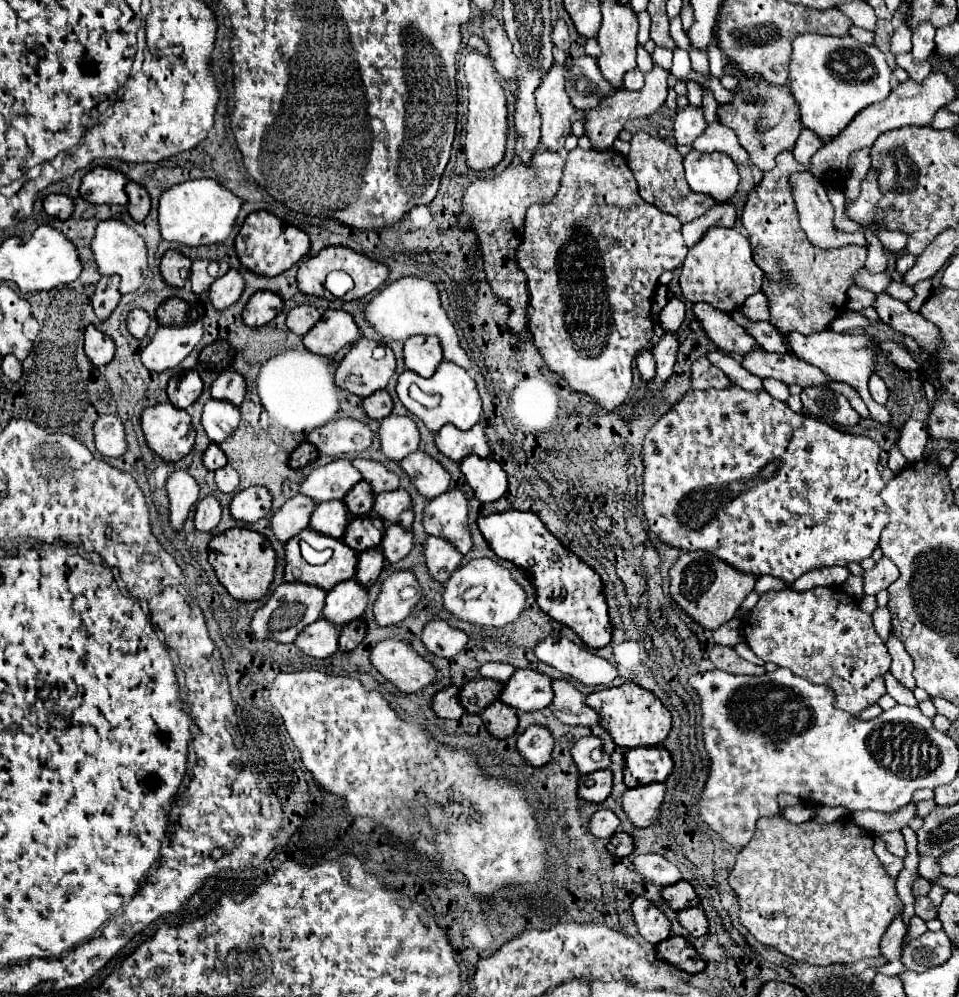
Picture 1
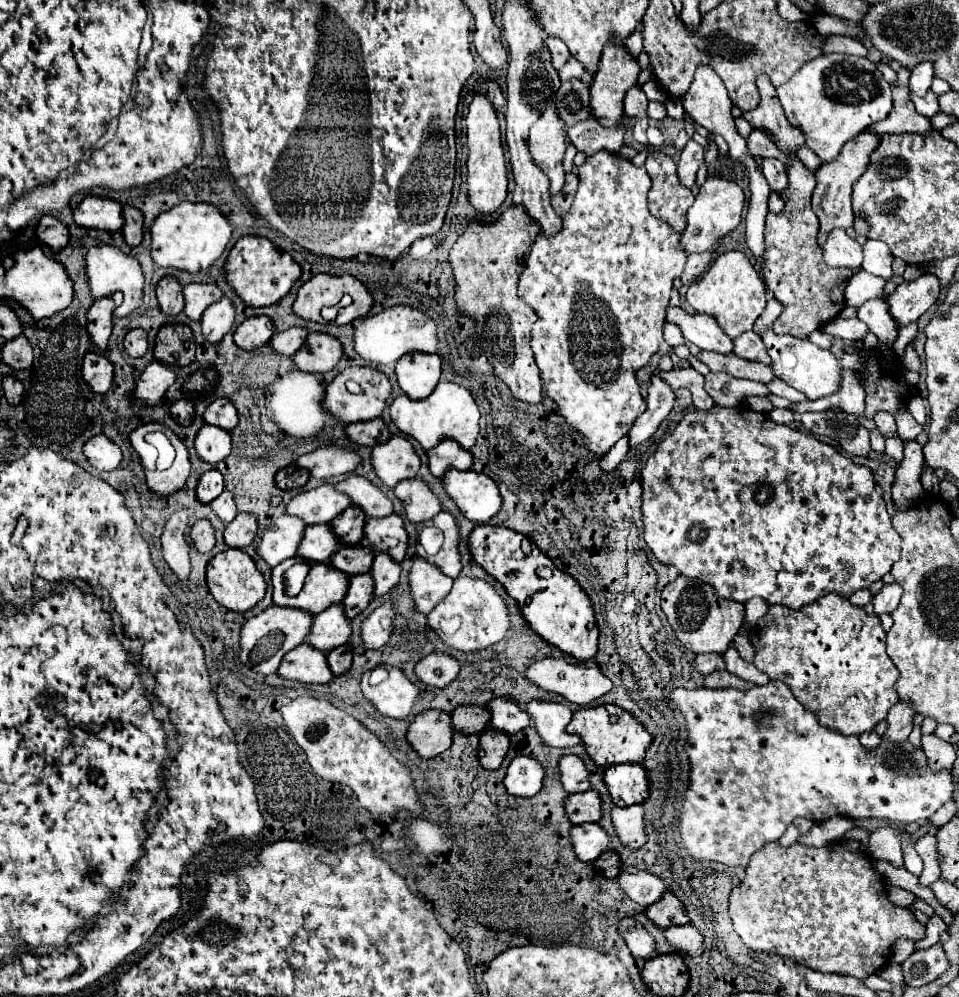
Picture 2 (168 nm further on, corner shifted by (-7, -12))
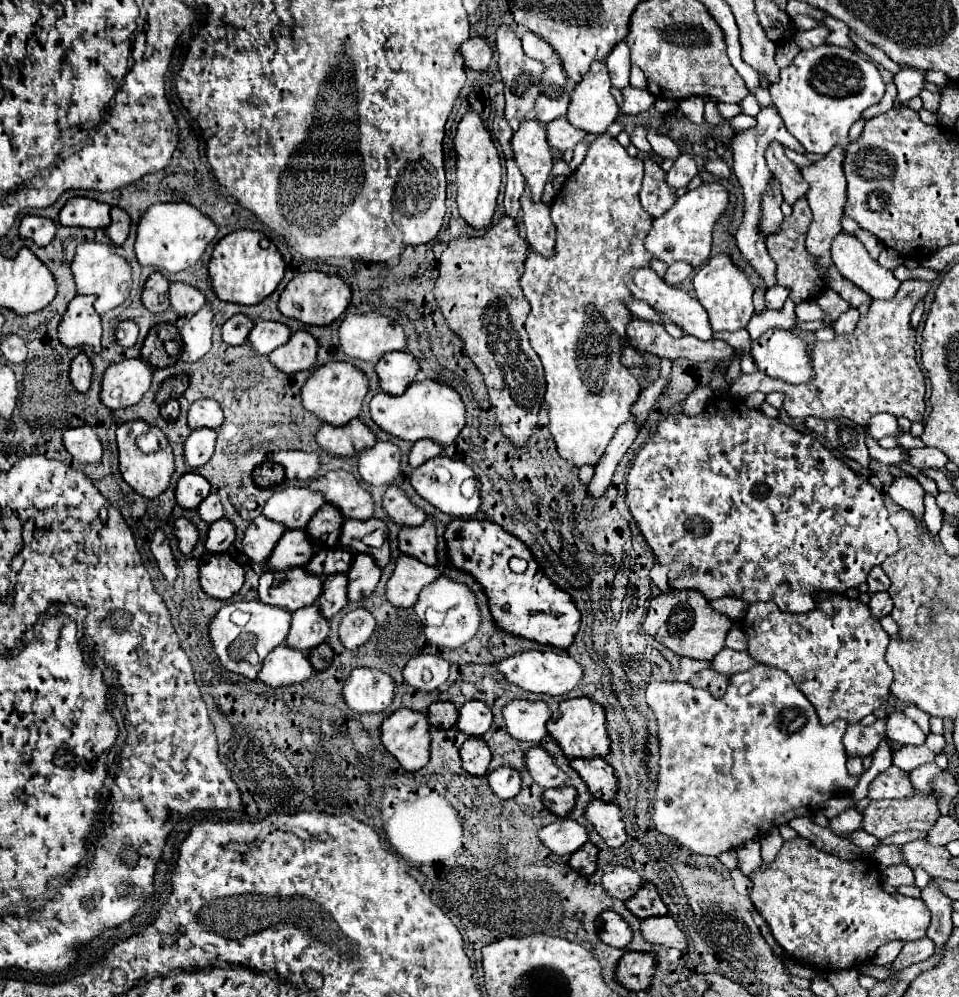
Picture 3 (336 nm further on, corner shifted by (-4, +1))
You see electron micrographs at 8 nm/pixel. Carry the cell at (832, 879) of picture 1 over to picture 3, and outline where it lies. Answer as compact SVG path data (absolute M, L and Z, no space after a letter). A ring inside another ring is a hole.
M800 836L785 841L769 865L761 865L747 877L753 881L751 901L771 927L777 943L791 957L821 971L871 963L881 945L893 939L921 939L929 927L929 913L923 899L887 893L875 859L837 859L815 849Z

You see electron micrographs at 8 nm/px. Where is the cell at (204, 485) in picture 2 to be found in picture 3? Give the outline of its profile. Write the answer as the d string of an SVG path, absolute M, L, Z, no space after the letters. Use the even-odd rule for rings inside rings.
M185 473L175 489L175 497L177 503L183 509L197 509L197 505L209 495L211 485L205 477L201 477L199 473Z

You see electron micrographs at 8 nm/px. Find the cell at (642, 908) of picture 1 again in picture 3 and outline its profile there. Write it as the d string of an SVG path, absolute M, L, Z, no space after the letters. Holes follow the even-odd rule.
M603 911L601 913L601 933L599 933L601 941L611 945L611 947L621 947L625 949L631 939L633 939L633 931L629 927L629 923L615 911Z

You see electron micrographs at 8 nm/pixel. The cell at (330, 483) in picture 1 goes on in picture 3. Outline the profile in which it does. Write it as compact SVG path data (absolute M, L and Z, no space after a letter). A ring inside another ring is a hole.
M287 487L273 493L263 507L263 515L281 521L289 529L301 529L323 503L323 493L311 491L309 487Z

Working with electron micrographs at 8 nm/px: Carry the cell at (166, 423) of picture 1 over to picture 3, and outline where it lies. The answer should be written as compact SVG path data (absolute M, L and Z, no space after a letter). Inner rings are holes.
M133 421L123 423L117 429L117 447L119 447L119 469L121 469L121 475L137 493L141 493L143 497L149 497L149 499L155 499L157 495L161 495L169 487L169 479L171 479L171 475L175 471L175 455L173 455L173 447L171 447L167 435L161 429L157 429L155 433L157 433L157 437L161 441L161 449L157 453L153 453L153 455L143 455L137 449L137 445L135 445Z

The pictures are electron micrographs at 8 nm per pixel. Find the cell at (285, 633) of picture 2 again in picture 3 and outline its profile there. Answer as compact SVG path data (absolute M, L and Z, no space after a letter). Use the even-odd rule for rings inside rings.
M249 601L249 603L225 605L215 615L215 619L211 621L209 635L211 635L211 643L215 647L215 653L221 659L225 669L229 669L233 673L239 673L239 675L245 675L249 679L255 679L261 671L263 659L271 653L271 649L275 649L277 645L281 645L287 639L289 627L291 627L291 611L287 611L283 607L277 607L277 605L267 605L263 601ZM235 609L251 613L251 619L245 627L239 627L231 621L231 613Z

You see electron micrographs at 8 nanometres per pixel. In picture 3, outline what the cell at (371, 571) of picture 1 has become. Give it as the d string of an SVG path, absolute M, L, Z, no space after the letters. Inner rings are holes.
M335 573L327 577L327 585L323 585L323 597L319 597L321 611L331 619L347 605L347 573Z

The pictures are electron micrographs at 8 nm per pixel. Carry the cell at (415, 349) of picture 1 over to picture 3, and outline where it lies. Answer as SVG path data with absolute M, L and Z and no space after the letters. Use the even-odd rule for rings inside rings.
M391 351L381 357L375 371L381 379L381 387L385 393L401 395L415 381L421 367L419 367L419 361L411 353Z

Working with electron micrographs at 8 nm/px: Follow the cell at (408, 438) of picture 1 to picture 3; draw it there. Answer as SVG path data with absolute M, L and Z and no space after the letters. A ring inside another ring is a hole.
M377 441L359 455L361 479L371 485L389 485L401 475L401 449L391 441Z

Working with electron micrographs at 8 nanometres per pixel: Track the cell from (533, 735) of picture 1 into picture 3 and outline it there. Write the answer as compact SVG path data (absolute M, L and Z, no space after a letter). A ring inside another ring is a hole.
M501 765L499 769L489 773L491 791L501 799L511 799L521 791L521 775L517 769Z

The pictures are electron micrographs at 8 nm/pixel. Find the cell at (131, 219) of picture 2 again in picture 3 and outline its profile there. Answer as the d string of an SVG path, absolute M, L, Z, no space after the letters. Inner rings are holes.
M113 207L111 209L111 225L105 229L107 237L115 245L121 245L129 235L129 227L131 227L131 217L127 215L127 211L123 211L121 207Z

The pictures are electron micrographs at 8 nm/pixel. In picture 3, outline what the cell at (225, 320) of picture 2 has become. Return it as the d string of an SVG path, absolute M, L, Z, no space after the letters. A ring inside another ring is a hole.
M205 303L181 329L183 341L183 361L197 361L211 349L211 335L213 335L213 309Z

